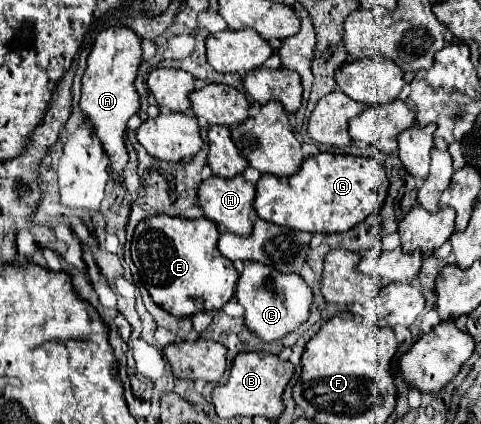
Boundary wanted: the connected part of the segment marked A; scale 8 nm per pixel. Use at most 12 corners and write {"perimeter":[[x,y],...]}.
{"perimeter":[[125,25],[97,35],[83,75],[91,119],[113,177],[139,111],[133,81],[143,51]]}

